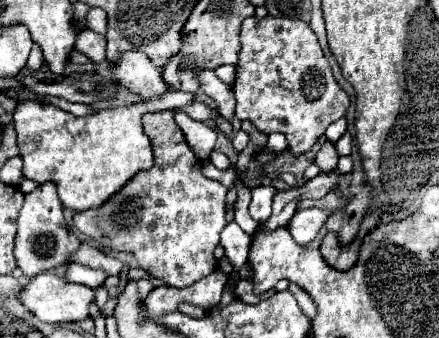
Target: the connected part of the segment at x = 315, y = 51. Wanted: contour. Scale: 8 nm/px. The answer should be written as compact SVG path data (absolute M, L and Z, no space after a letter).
M252 16L242 22L240 40L242 40L242 50L240 50L236 82L232 88L236 96L236 116L240 120L250 120L258 130L266 134L282 132L288 138L290 152L296 156L310 150L310 146L324 134L328 124L342 118L350 106L350 98L334 80L332 68L326 56L322 54L316 34L302 20Z

